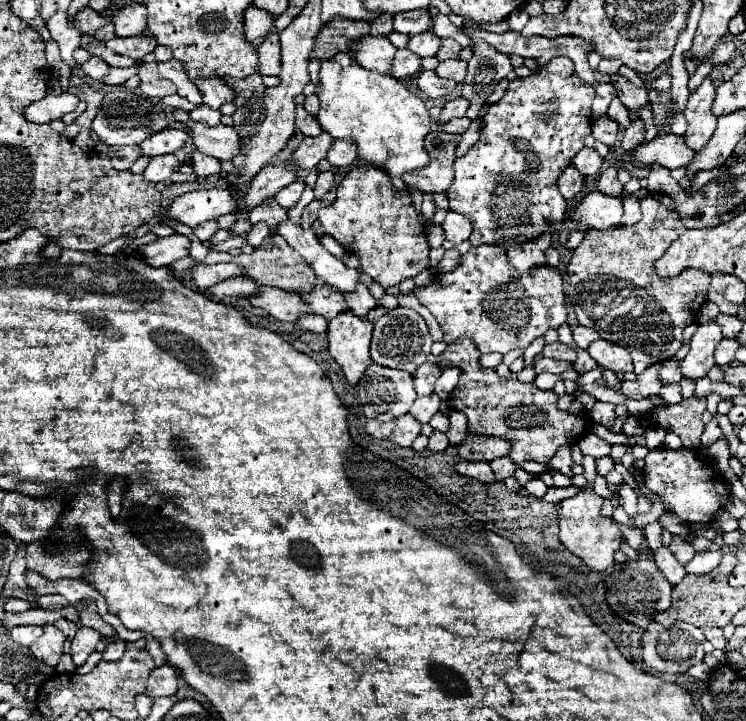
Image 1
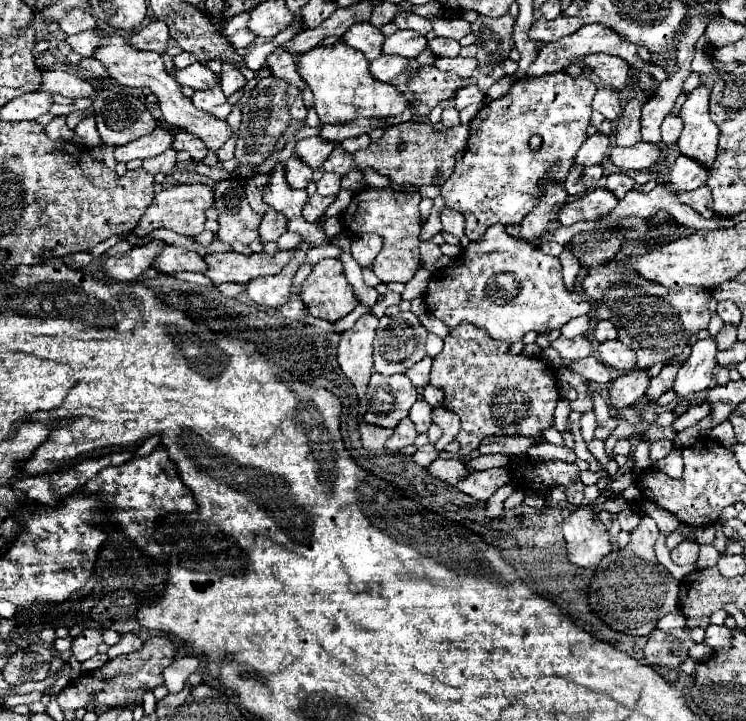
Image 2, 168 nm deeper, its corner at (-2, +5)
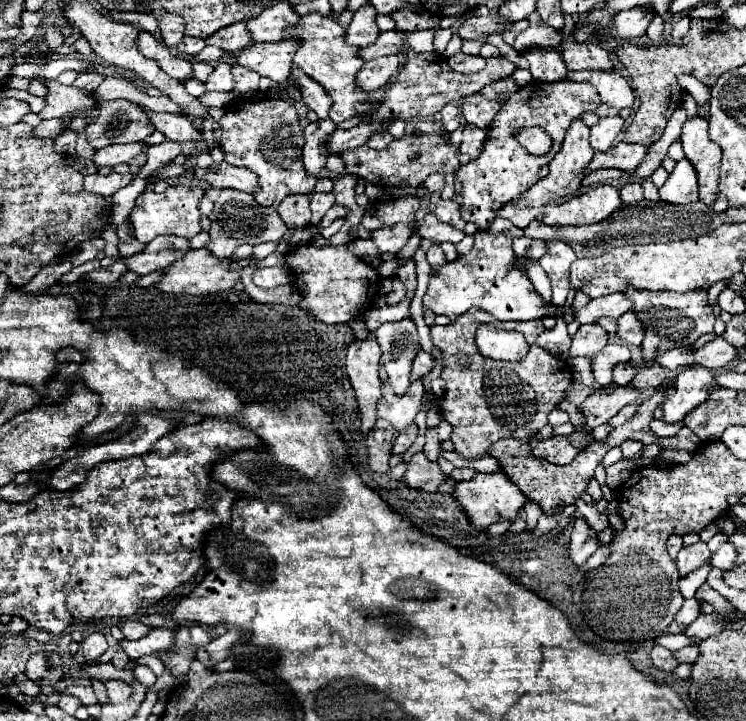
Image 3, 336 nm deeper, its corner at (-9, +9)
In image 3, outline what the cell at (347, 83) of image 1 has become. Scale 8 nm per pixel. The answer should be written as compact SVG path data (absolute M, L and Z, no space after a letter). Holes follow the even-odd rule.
M307 14L301 18L301 22L289 30L285 34L285 38L299 38L301 40L301 48L297 50L293 62L307 74L311 76L315 82L319 82L327 96L331 98L333 106L329 110L329 118L337 124L343 122L347 118L353 118L355 114L365 114L371 112L375 108L375 102L367 98L367 92L361 90L361 86L357 86L355 78L357 78L357 70L361 70L363 60L359 56L359 48L357 46L349 46L345 42L345 30L329 16L321 16L321 14Z

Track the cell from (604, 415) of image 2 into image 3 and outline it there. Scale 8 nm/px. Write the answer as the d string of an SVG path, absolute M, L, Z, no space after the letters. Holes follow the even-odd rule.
M597 324L579 326L577 334L573 336L567 358L573 360L573 358L583 356L587 360L593 360L607 346L607 340L609 340L609 336L601 326L597 326Z

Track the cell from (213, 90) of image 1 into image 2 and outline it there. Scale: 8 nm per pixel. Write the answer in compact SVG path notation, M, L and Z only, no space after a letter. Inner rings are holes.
M200 62L182 70L174 68L174 78L180 86L190 86L194 90L206 90L206 86L214 86L214 82L218 82L216 74Z

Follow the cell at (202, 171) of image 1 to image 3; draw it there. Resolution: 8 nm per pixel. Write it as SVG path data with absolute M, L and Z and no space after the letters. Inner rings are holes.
M145 110L155 124L159 132L165 134L167 140L179 142L179 144L197 144L201 140L201 130L183 114L157 114L151 110Z

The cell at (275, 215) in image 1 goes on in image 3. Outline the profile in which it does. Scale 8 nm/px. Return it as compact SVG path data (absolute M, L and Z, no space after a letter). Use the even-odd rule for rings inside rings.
M227 162L213 163L209 168L195 166L195 176L199 180L207 180L215 188L237 188L243 192L257 192L257 178L251 174L251 170L231 166Z

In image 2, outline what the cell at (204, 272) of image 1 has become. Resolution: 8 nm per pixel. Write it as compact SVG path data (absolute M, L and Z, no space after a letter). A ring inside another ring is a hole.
M166 244L162 252L154 258L152 268L162 274L172 274L172 272L204 272L206 264L202 262L202 256L196 254L194 250L188 248L176 248Z

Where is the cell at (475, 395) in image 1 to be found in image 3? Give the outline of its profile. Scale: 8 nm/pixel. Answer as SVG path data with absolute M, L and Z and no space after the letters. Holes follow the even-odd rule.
M469 310L461 318L457 318L455 322L451 322L447 326L431 326L433 344L443 354L443 374L441 374L441 378L447 382L445 396L443 396L443 402L441 402L441 414L453 426L451 442L455 446L455 452L461 454L463 458L485 456L487 450L493 446L493 442L497 442L501 438L517 438L517 440L533 438L547 424L549 410L557 408L559 402L565 400L565 390L573 382L573 376L571 376L569 366L563 358L555 358L551 352L547 352L547 350L543 350L535 344L535 338L543 330L545 328L543 328L541 320L499 322L491 314L483 316L481 310ZM481 324L493 324L497 328L507 328L507 330L521 332L525 336L525 340L531 344L527 356L519 362L499 362L499 360L491 360L491 358L485 358L483 354L479 354L479 350L475 346L475 332Z

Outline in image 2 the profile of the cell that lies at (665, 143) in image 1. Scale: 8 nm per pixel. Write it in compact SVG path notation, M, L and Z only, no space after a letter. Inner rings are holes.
M638 142L630 148L614 146L610 150L610 162L626 172L644 172L660 161L662 152L658 146L648 142Z

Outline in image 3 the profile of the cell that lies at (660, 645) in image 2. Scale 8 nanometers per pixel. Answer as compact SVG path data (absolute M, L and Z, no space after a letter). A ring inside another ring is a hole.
M655 644L653 650L651 650L651 662L653 662L653 666L657 666L661 670L667 670L667 672L673 672L677 668L677 664L679 664L675 660L673 652L663 648L663 646L659 646L659 644Z

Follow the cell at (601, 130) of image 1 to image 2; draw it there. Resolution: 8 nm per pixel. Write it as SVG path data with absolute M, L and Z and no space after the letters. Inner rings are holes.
M598 86L594 96L594 110L600 110L608 120L616 120L622 112L620 92L606 86Z

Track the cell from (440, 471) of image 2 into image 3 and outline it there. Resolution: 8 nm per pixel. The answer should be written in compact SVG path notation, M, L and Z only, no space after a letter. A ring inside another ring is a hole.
M419 452L409 460L409 468L407 468L403 480L411 488L437 492L441 482L447 480L447 476L441 472L437 462L429 462L427 456L423 452Z

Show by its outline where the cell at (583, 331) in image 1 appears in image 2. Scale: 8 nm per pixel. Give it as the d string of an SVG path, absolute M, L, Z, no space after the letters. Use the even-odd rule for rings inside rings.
M600 320L600 322L596 324L596 328L594 328L594 338L596 338L598 342L616 340L616 338L618 338L618 332L616 332L616 328L614 328L612 322L608 322L608 320Z

